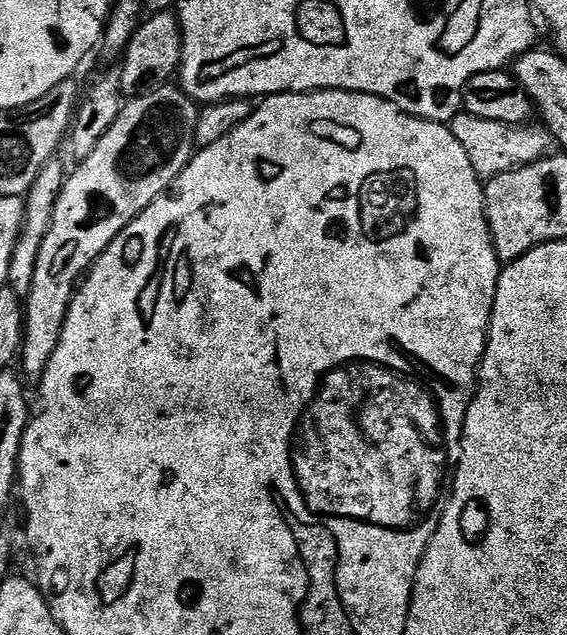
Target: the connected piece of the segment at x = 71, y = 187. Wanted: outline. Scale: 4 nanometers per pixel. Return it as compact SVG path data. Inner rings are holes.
M165 86L144 96L133 96L118 114L118 122L114 122L114 126L106 130L106 138L102 138L102 142L94 146L94 154L79 161L75 165L77 168L67 173L58 194L58 202L54 206L50 230L42 242L42 250L38 250L34 282L26 297L24 345L20 348L18 364L29 381L43 380L46 366L50 366L50 358L54 358L54 350L58 350L58 342L62 338L68 308L77 291L78 281L108 249L110 242L114 242L114 238L122 234L124 227L134 218L138 218L138 214L142 214L146 206L164 195L180 177L184 167L192 161L197 151L196 127L199 121L200 108L179 86Z

